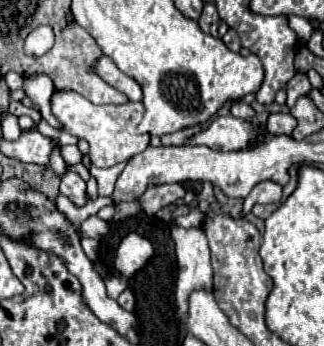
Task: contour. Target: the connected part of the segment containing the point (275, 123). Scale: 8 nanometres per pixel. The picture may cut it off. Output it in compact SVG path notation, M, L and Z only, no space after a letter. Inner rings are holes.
M274 112L268 116L266 128L270 132L270 136L280 136L280 134L290 134L296 126L296 120L290 114L282 114L282 112Z

